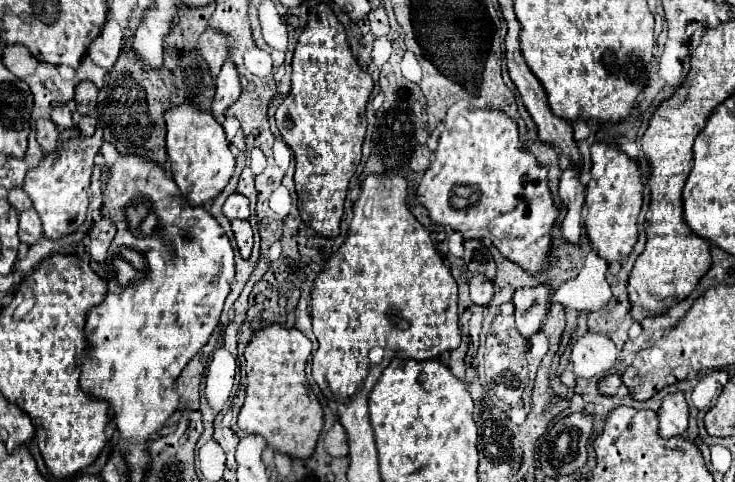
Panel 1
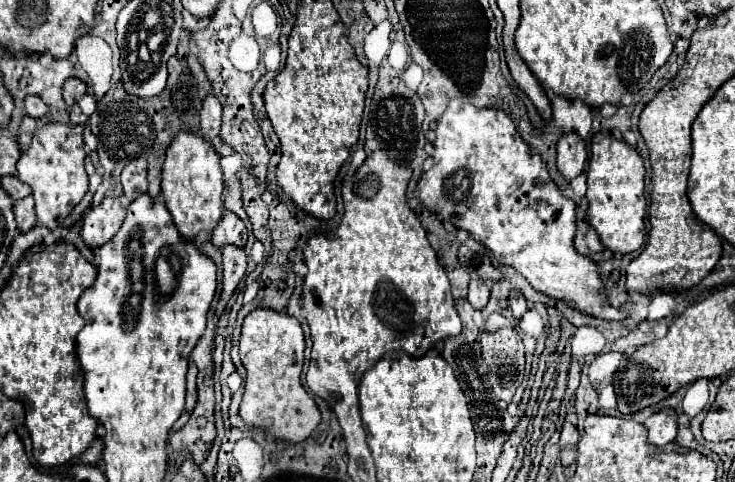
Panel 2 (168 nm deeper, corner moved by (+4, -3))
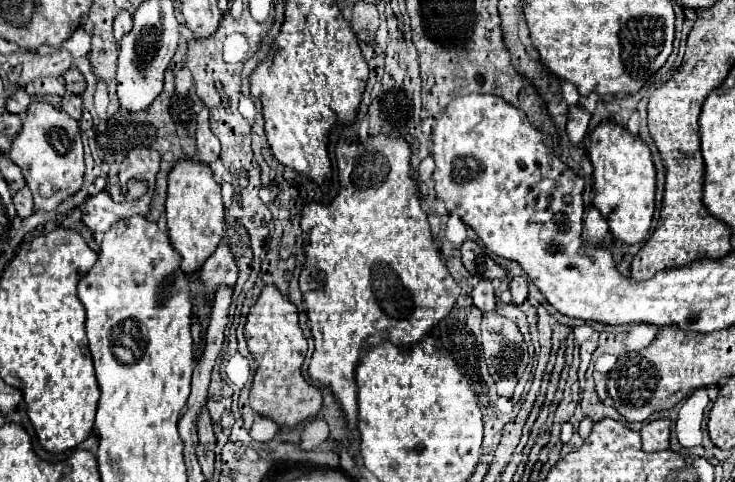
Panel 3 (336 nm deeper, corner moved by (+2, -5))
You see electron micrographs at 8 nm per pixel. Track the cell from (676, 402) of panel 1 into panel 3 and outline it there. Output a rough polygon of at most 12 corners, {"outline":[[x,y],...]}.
{"outline":[[669,419],[641,429],[643,451],[669,449]]}

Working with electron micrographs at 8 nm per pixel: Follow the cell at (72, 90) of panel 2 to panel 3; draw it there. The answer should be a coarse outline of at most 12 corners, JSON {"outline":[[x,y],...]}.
{"outline":[[79,69],[63,73],[65,89],[71,95],[81,95],[87,87]]}

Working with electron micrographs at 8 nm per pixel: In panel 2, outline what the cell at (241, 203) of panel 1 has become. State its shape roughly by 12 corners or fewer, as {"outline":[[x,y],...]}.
{"outline":[[225,211],[211,235],[217,249],[245,247],[247,229],[235,213]]}

